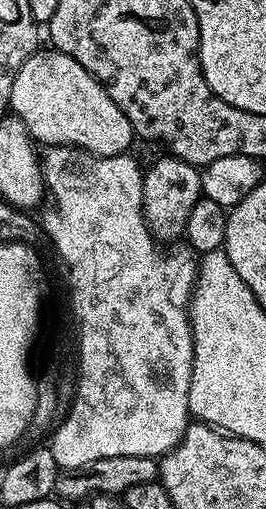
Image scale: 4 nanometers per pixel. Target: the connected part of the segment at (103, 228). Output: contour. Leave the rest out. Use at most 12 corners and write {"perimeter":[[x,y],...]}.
{"perimeter":[[44,150],[81,401],[54,457],[162,457],[191,423],[198,258],[126,151]]}

